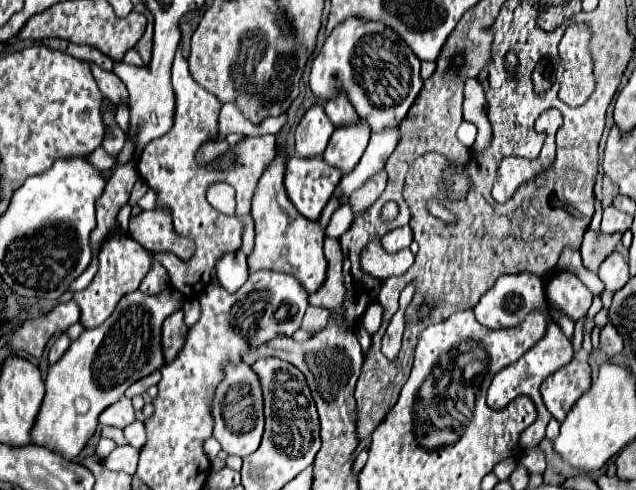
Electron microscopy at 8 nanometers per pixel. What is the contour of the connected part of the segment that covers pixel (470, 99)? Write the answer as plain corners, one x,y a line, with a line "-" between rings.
467,79
465,97
463,97
463,119
477,127
477,141
471,151
481,151
491,141
491,123
487,119
487,105
483,87
477,79

